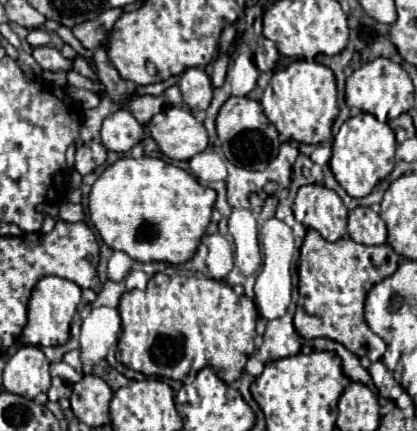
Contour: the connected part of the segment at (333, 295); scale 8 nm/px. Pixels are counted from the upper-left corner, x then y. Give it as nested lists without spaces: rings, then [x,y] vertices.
[[[315,229],[307,231],[307,237],[301,247],[301,259],[299,259],[299,307],[305,311],[297,311],[293,325],[305,339],[315,337],[327,337],[333,341],[343,343],[351,353],[357,357],[369,357],[371,361],[379,361],[385,353],[385,343],[381,337],[377,337],[365,323],[363,317],[363,305],[369,289],[383,281],[385,277],[393,275],[399,267],[399,255],[393,251],[391,245],[361,245],[355,243],[351,237],[343,237],[335,243],[323,239]]]

